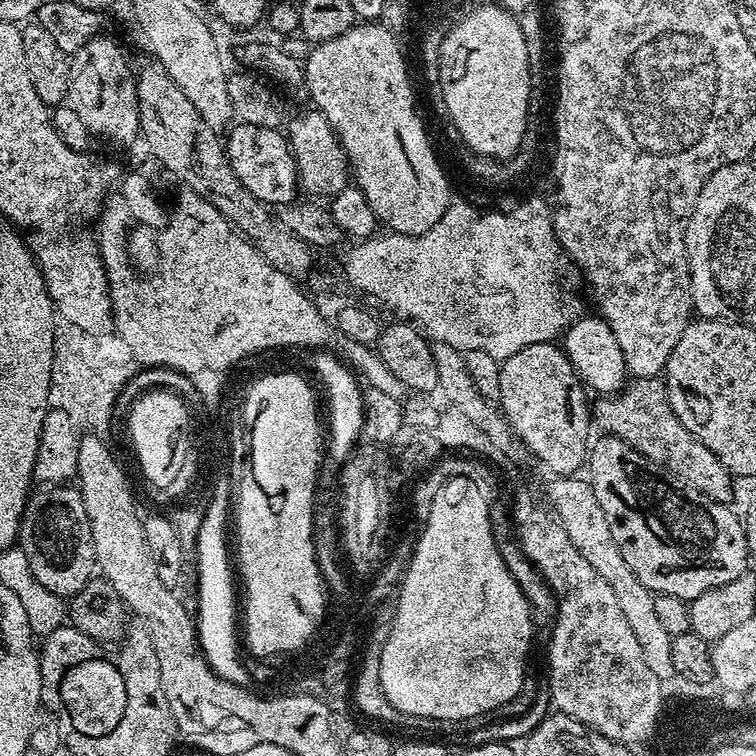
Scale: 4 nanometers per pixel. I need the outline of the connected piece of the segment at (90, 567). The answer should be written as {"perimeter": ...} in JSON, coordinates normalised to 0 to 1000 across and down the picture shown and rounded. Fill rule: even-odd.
{"perimeter":[[[63,643],[48,649],[38,655],[37,667],[32,671],[32,683],[26,688],[24,724],[34,733],[40,743],[40,754],[45,754],[45,765],[50,765],[50,770],[56,770],[61,780],[94,791],[104,786],[130,757],[124,712],[119,706],[119,685],[114,685],[114,669],[99,644]]]}

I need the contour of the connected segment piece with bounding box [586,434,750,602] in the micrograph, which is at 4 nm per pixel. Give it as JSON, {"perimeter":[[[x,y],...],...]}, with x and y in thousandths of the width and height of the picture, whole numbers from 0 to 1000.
{"perimeter":[[[803,574],[794,578],[790,587],[787,583],[779,591],[775,630],[802,680],[817,728],[849,775],[864,786],[892,786],[892,791],[914,796],[923,786],[934,786],[934,780],[944,780],[944,775],[960,775],[960,770],[971,770],[971,765],[991,755],[984,696],[963,667],[952,667],[913,642],[890,634],[823,579]]]}

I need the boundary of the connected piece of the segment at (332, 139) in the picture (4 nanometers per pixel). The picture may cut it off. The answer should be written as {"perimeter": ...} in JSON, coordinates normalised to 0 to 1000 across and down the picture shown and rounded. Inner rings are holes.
{"perimeter":[[[415,140],[409,142],[409,148],[397,148],[392,155],[382,157],[378,164],[381,190],[386,196],[386,206],[392,210],[392,230],[394,243],[402,249],[409,261],[438,262],[462,247],[463,224],[460,209],[455,205],[455,196],[444,173],[434,165],[434,157]]]}

